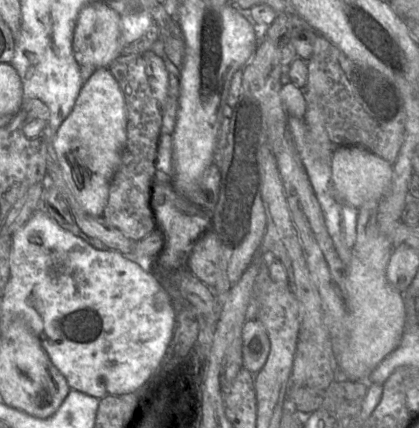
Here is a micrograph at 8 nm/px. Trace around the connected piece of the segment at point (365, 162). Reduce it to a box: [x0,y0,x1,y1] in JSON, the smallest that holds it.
[331,146,392,209]

